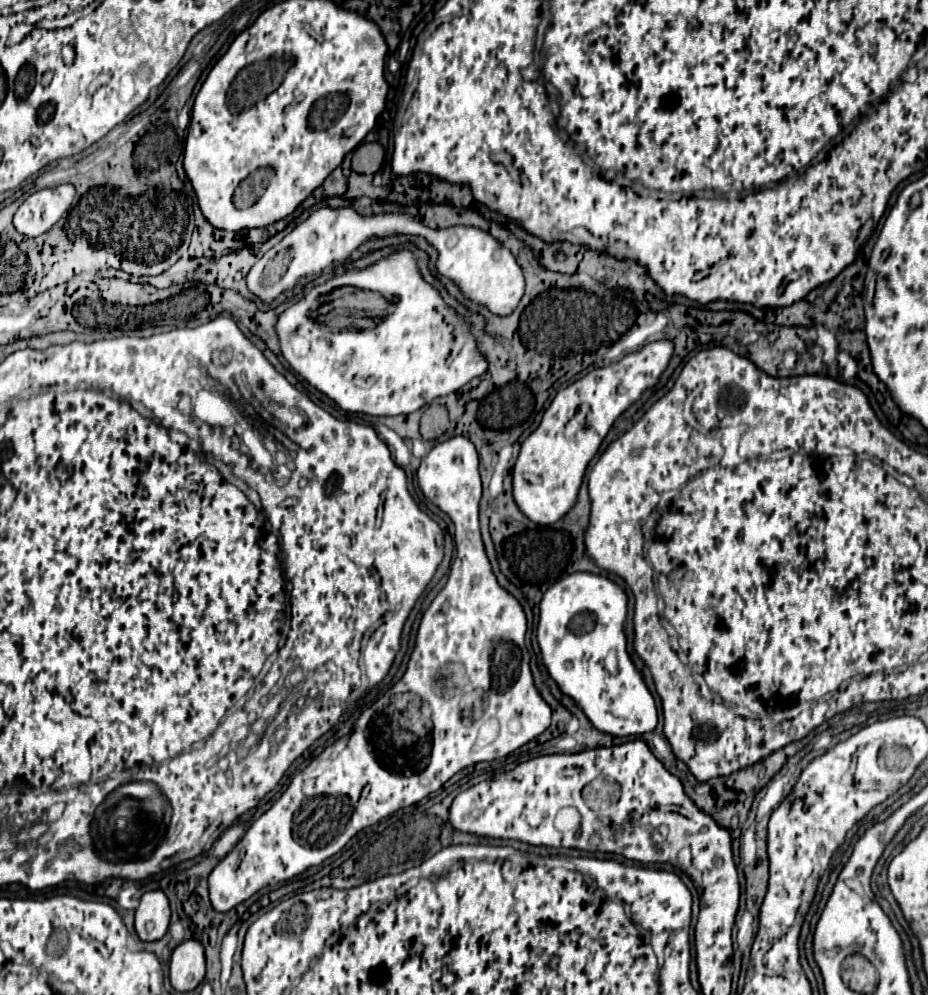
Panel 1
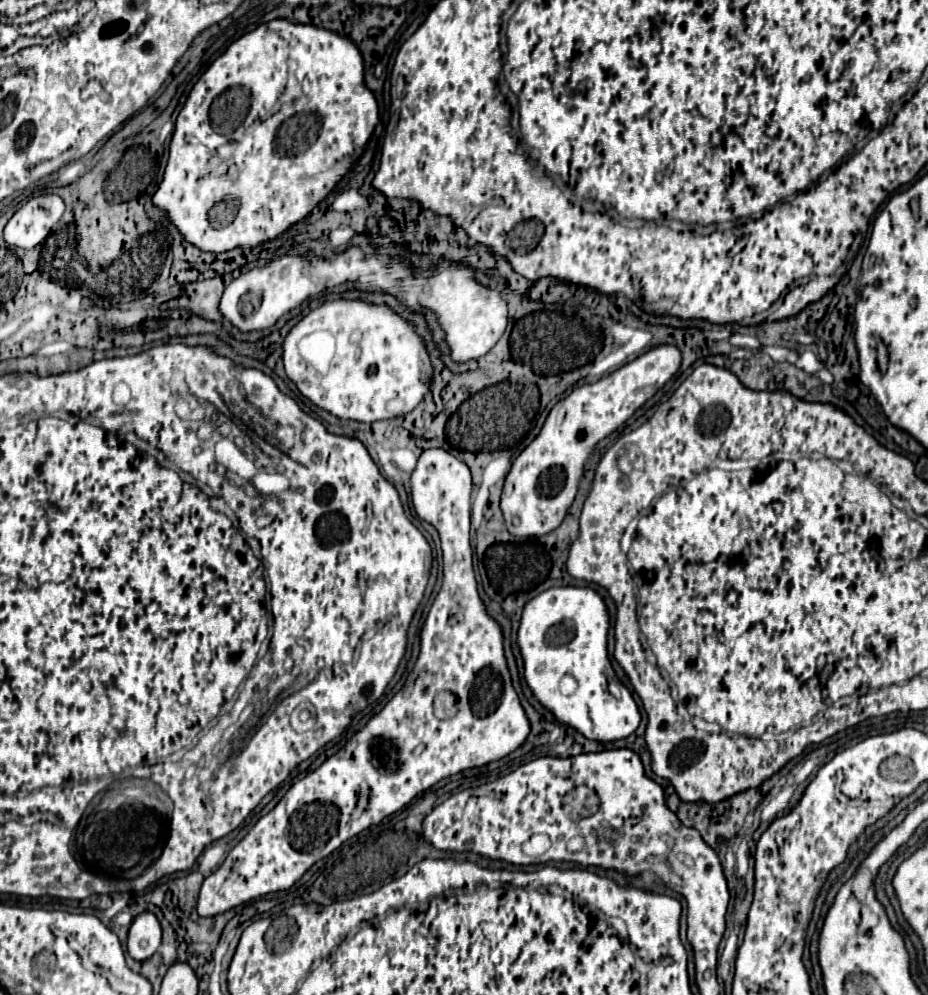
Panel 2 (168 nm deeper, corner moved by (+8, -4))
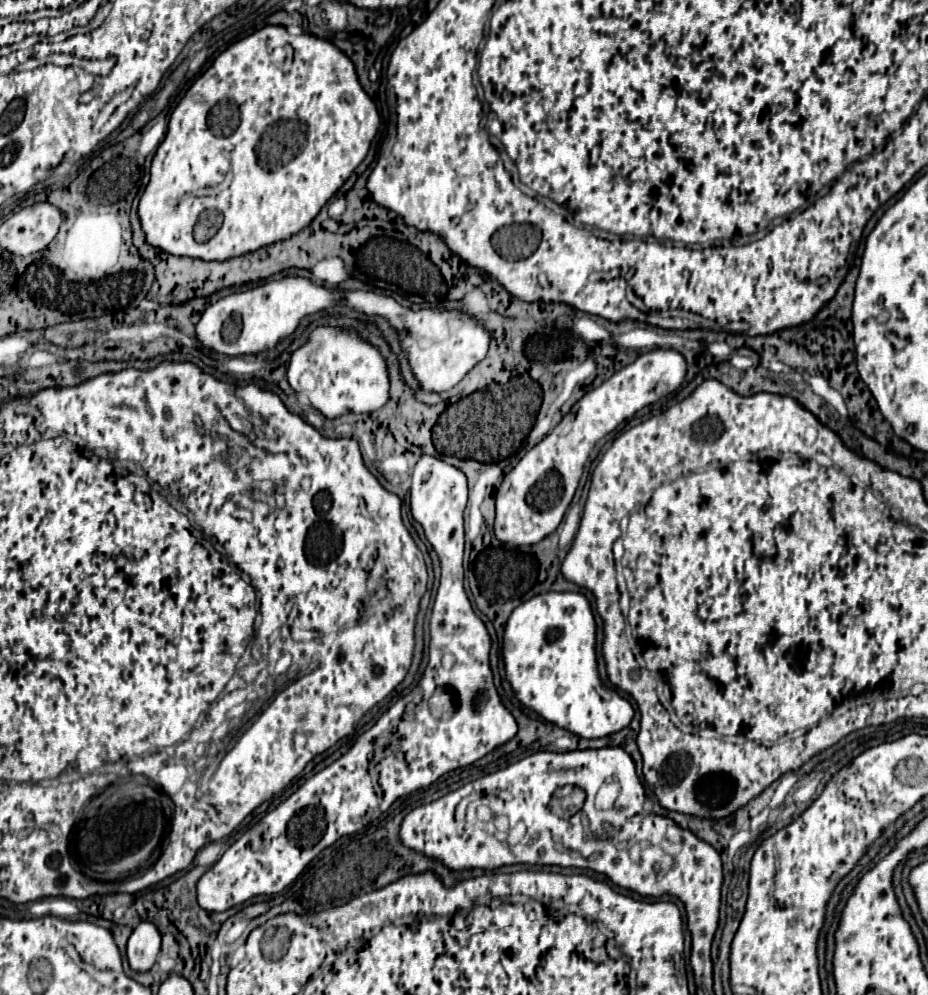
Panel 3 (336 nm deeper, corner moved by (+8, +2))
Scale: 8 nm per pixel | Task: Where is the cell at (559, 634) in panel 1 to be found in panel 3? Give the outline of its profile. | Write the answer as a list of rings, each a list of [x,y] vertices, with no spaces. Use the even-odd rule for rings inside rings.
[[[544,592],[522,602],[506,622],[504,630],[506,676],[522,704],[536,710],[548,722],[554,722],[582,738],[602,738],[624,730],[632,718],[632,704],[614,688],[600,682],[596,660],[596,620],[590,600],[582,592]]]

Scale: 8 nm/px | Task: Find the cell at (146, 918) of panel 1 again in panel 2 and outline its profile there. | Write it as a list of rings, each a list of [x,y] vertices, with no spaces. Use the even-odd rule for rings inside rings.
[[[144,912],[130,926],[128,954],[134,960],[144,962],[158,950],[160,940],[162,940],[160,922],[156,920],[156,916],[152,912]]]

